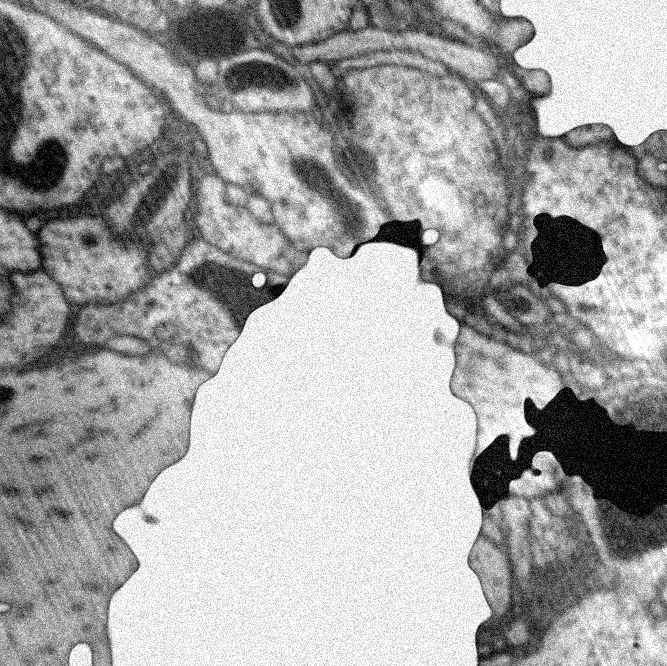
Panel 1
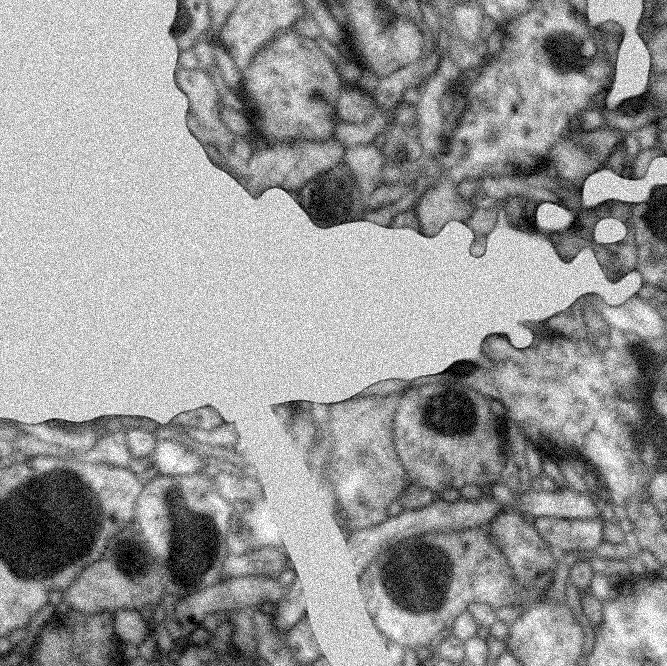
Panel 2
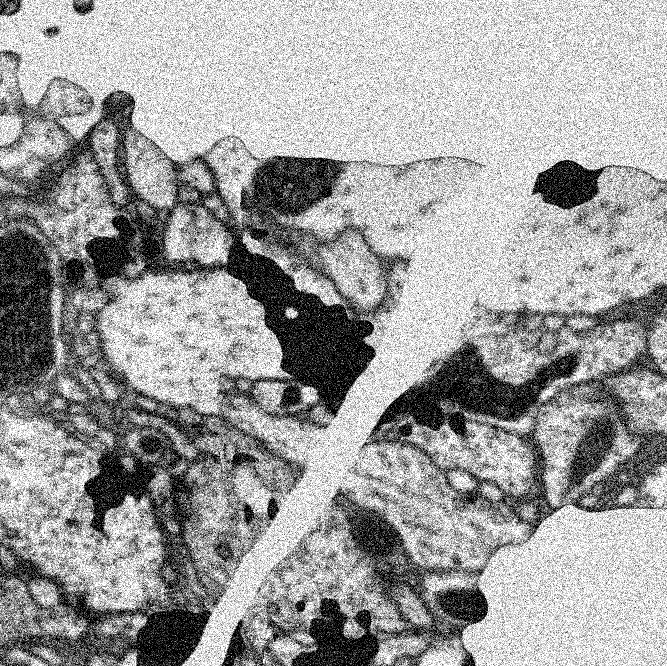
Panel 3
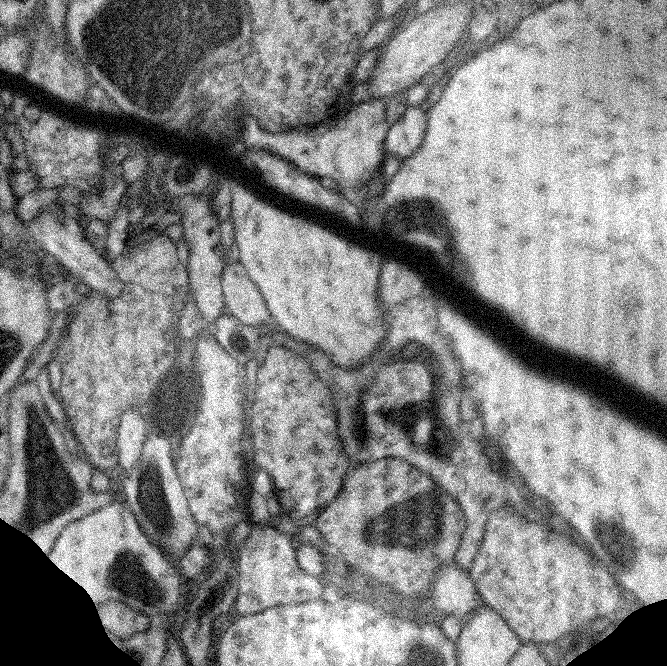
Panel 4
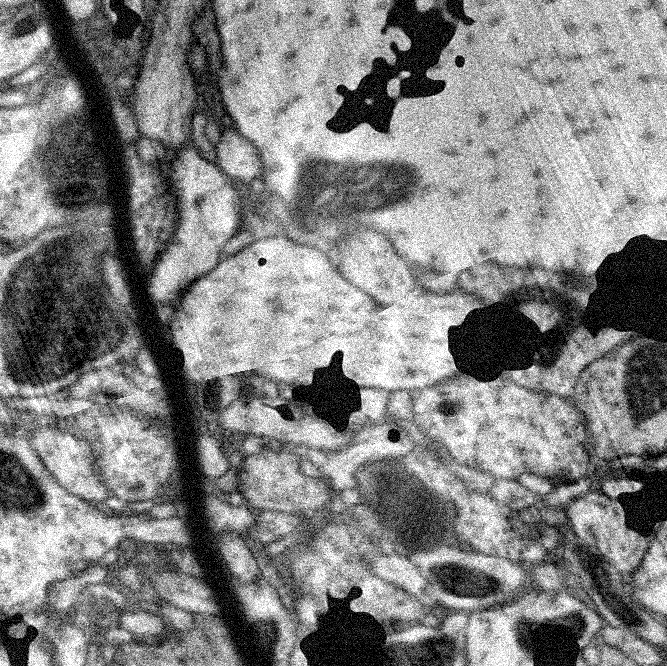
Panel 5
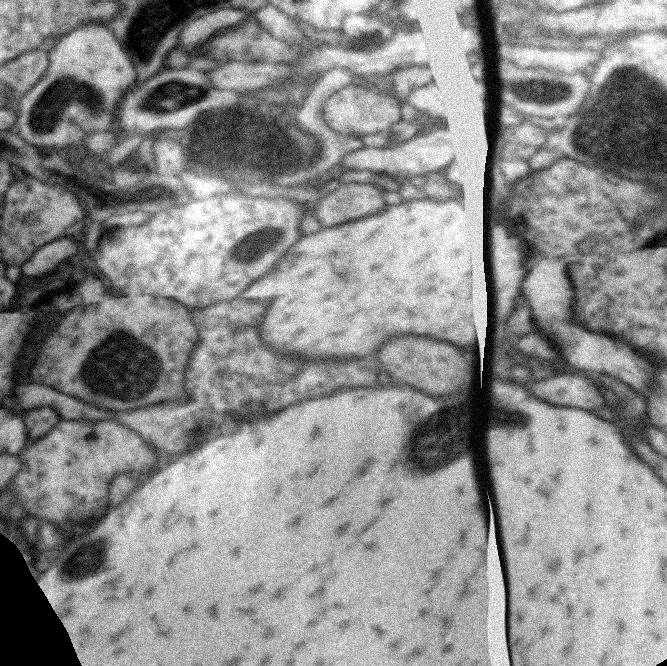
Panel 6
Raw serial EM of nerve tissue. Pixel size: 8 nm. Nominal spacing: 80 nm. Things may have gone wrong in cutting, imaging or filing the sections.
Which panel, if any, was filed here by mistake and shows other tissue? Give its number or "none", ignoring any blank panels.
2

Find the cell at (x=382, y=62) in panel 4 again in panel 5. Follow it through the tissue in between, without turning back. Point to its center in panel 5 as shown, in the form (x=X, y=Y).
(x=164, y=105)

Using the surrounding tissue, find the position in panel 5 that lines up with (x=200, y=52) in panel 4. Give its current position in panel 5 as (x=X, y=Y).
(x=96, y=271)

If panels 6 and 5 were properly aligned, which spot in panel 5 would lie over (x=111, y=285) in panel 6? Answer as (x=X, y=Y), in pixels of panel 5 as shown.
(x=589, y=437)

